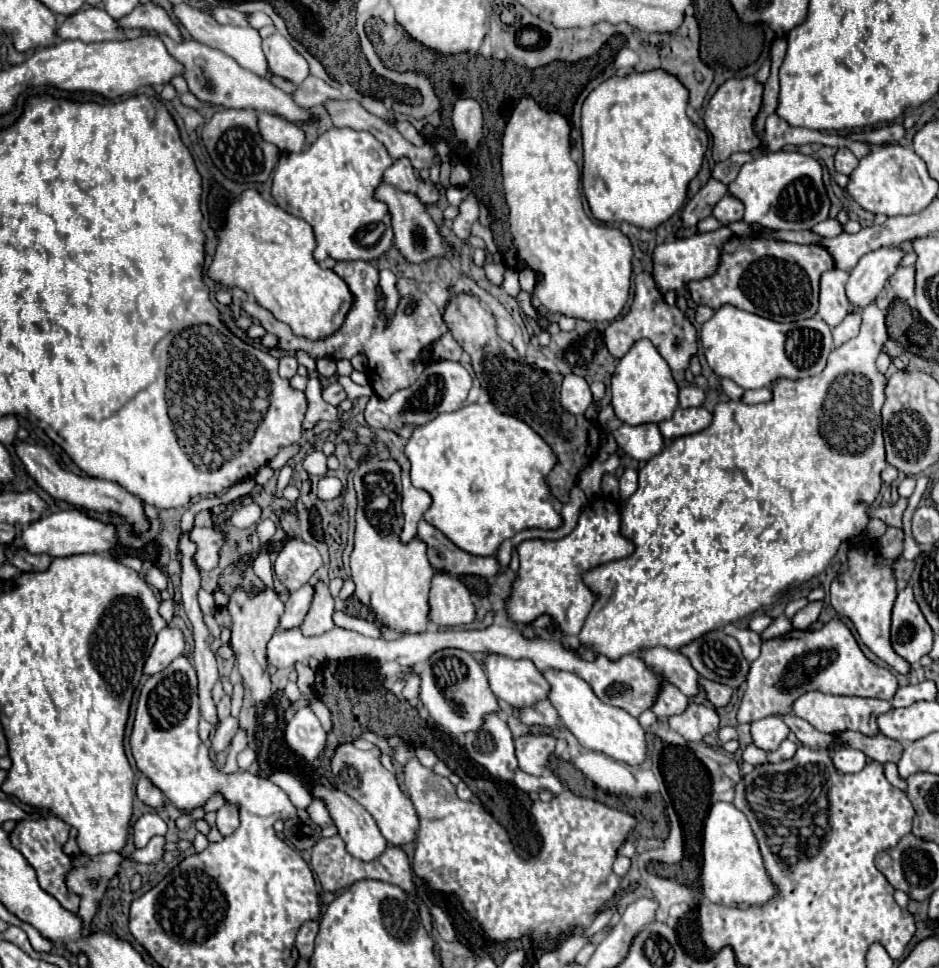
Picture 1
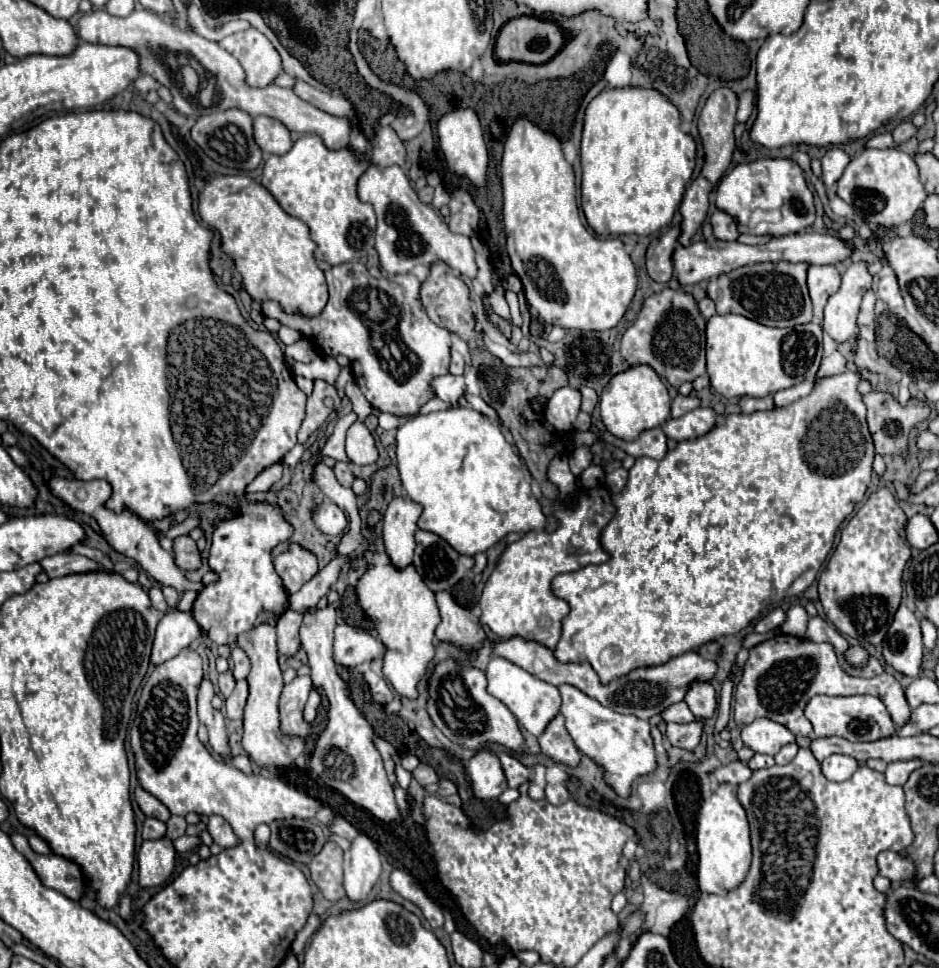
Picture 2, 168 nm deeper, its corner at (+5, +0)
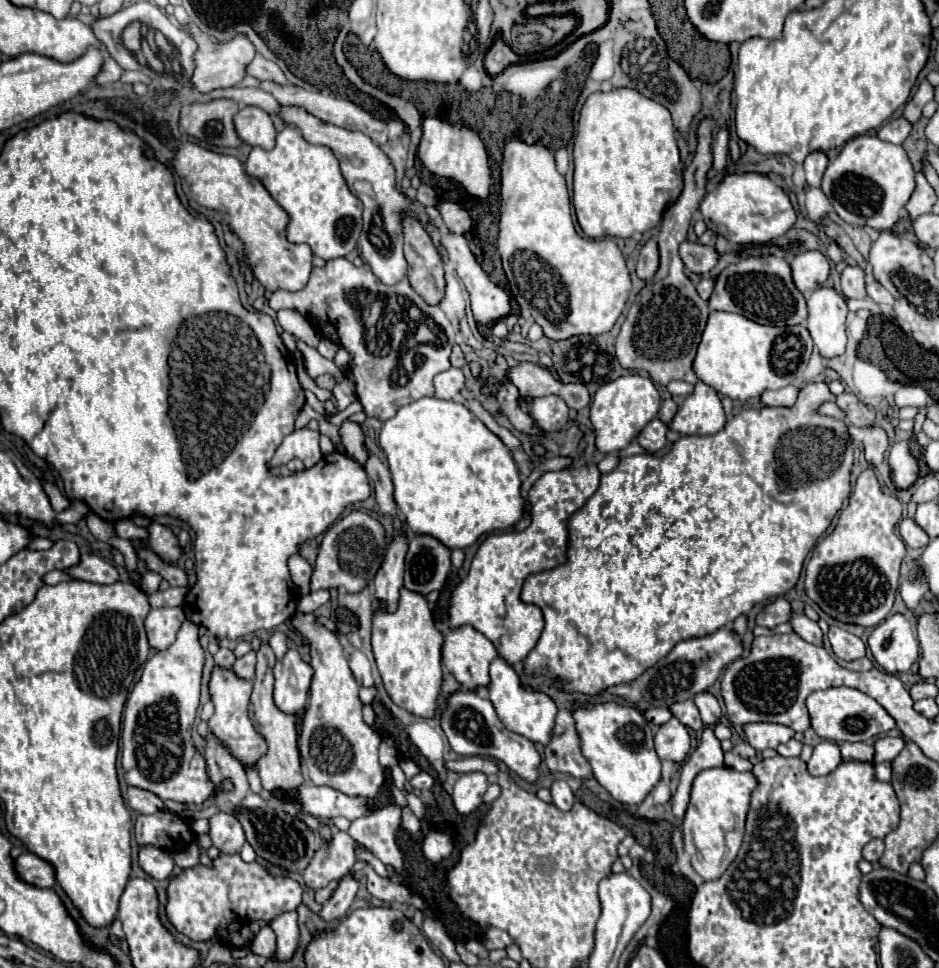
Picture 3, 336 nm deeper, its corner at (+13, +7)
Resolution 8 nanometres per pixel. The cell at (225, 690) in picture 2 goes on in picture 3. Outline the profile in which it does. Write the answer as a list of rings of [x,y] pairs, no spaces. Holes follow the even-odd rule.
[[[219,648],[219,652],[215,654],[215,664],[221,668],[229,668],[235,662],[235,654],[229,648]]]

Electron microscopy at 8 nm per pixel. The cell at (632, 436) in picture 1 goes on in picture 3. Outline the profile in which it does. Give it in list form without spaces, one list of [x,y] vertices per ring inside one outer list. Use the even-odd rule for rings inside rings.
[[[651,420],[643,432],[639,434],[637,442],[649,450],[649,452],[655,452],[655,450],[661,450],[665,446],[665,434],[667,434],[667,426],[661,422],[661,420]]]

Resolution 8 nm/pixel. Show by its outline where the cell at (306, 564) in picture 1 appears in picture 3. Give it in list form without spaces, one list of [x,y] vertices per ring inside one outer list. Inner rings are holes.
[[[295,554],[295,556],[289,558],[289,570],[291,570],[291,580],[299,586],[301,594],[309,594],[311,592],[309,584],[311,584],[313,568],[299,554]]]

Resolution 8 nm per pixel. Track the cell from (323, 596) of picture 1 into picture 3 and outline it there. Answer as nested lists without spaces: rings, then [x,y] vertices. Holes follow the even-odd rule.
[[[297,612],[293,616],[293,626],[309,640],[311,666],[315,670],[311,698],[299,734],[303,772],[315,786],[331,786],[349,796],[375,798],[385,780],[385,770],[377,760],[381,736],[373,732],[361,718],[359,684],[347,664],[343,646],[331,630],[315,624],[313,614]]]

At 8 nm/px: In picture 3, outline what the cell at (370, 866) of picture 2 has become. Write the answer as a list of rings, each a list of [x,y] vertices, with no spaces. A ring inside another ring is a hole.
[[[357,862],[349,874],[343,876],[341,884],[337,886],[337,890],[333,892],[333,896],[329,898],[329,902],[323,904],[319,916],[325,920],[325,922],[333,922],[333,920],[339,920],[343,916],[347,916],[349,908],[351,908],[351,902],[355,900],[355,894],[357,894],[357,888],[359,888],[359,882],[353,880],[353,872],[359,870],[359,868],[365,868],[367,864],[365,862]]]

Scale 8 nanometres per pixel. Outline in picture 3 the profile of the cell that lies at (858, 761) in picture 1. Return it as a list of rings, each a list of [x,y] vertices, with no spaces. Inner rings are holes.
[[[821,740],[815,750],[811,760],[807,762],[807,770],[811,776],[827,776],[841,764],[841,754],[839,746],[829,740]]]

